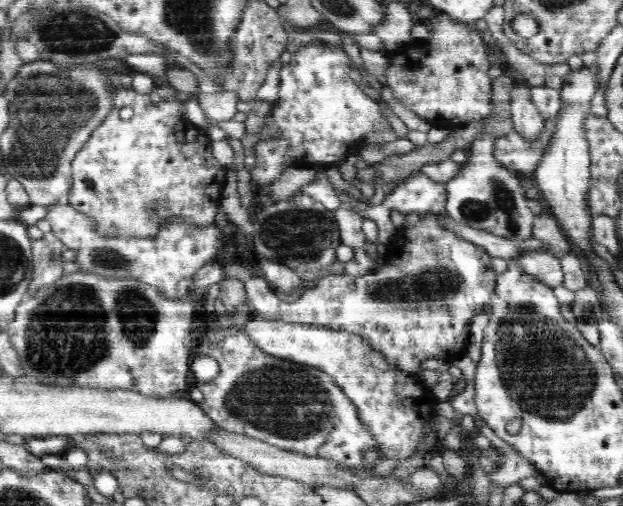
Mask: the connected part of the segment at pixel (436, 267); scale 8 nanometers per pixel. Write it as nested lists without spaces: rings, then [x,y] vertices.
[[[426,213],[422,215],[420,220],[412,227],[394,229],[390,243],[386,245],[385,264],[379,271],[374,273],[369,272],[363,277],[352,278],[348,275],[328,275],[321,279],[316,279],[314,282],[307,284],[307,286],[297,295],[293,297],[283,297],[279,293],[273,291],[268,285],[266,279],[261,276],[255,277],[253,275],[254,269],[248,269],[244,265],[240,265],[237,261],[234,263],[228,263],[226,269],[224,269],[224,280],[238,280],[242,281],[245,287],[245,292],[249,303],[254,306],[254,314],[260,316],[262,320],[266,321],[283,321],[286,323],[294,324],[307,324],[326,327],[330,330],[344,330],[348,334],[356,334],[360,338],[364,338],[364,342],[368,342],[368,346],[372,347],[372,350],[379,351],[384,359],[393,367],[401,369],[406,373],[414,373],[420,370],[418,365],[426,359],[443,359],[446,360],[450,355],[456,355],[456,353],[465,354],[470,338],[470,330],[472,317],[474,315],[488,313],[489,303],[492,296],[495,293],[495,287],[497,284],[498,275],[493,271],[491,256],[484,251],[484,248],[462,238],[458,238],[454,232],[448,232],[448,230],[440,226],[439,214]]]

